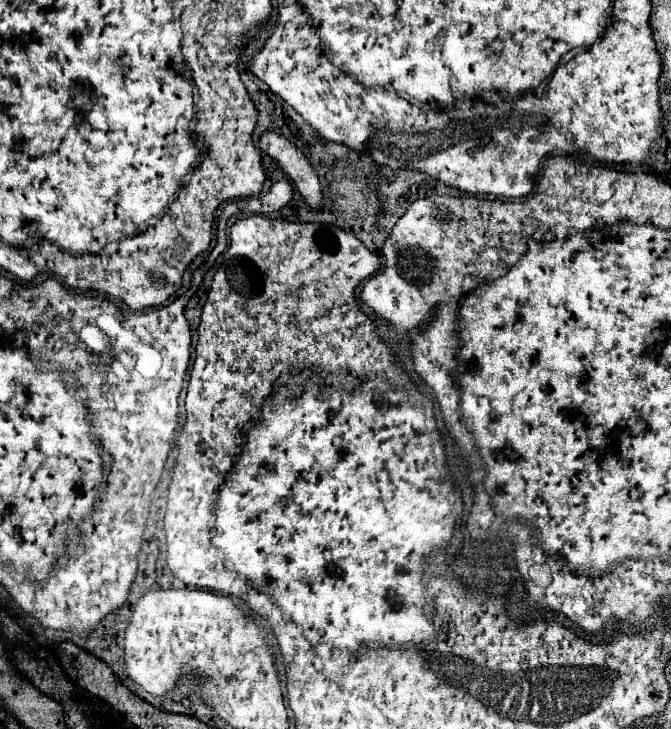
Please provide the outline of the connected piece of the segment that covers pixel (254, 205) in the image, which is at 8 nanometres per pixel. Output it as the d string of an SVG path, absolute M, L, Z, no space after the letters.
M280 180L266 194L246 200L248 202L246 210L256 212L256 214L270 214L284 208L290 200L292 200L292 186L288 180Z

